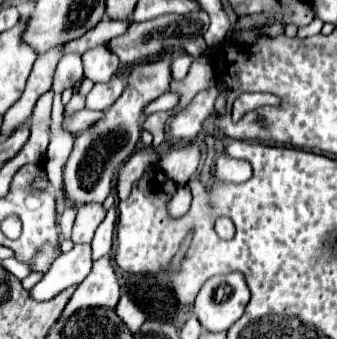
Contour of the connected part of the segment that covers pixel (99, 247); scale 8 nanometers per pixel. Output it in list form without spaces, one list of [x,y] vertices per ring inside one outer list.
[[[111,207],[107,211],[107,217],[101,221],[101,225],[95,231],[95,237],[93,237],[93,243],[91,243],[93,245],[93,259],[99,259],[99,257],[103,257],[105,253],[111,251],[115,219],[117,219],[117,211],[115,211],[115,207]]]

